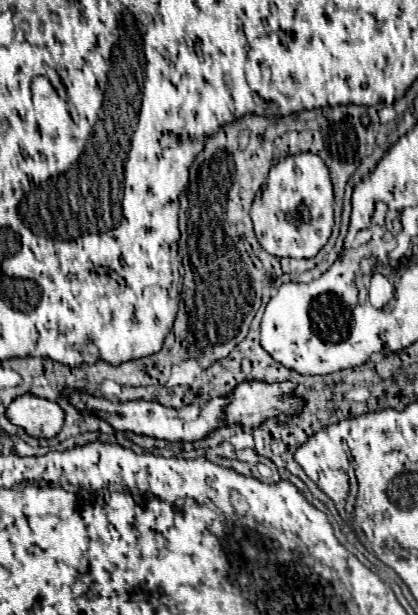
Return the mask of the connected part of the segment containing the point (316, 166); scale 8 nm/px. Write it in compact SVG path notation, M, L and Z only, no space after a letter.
M304 152L286 156L276 166L270 168L270 174L262 186L262 194L252 204L252 222L254 232L262 248L274 256L288 258L312 258L316 256L330 238L334 224L332 210L334 194L332 180L326 164L320 156Z

